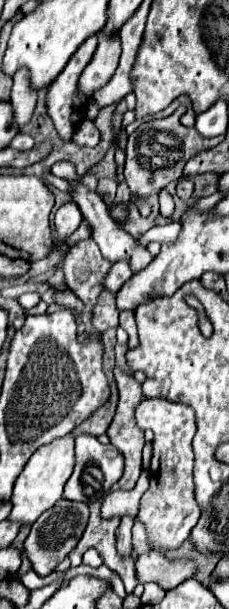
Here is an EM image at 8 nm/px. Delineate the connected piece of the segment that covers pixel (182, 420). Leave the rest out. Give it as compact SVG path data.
M143 399L143 403L139 403L135 409L135 419L137 419L137 425L141 429L151 429L155 433L153 459L159 459L159 467L151 473L151 487L147 489L147 493L141 499L137 519L145 525L149 545L153 551L161 551L161 553L175 551L189 537L189 531L195 527L195 523L201 515L197 503L193 501L194 452L191 441L193 441L196 432L195 412L183 403L173 403L173 401L165 401L165 399Z

